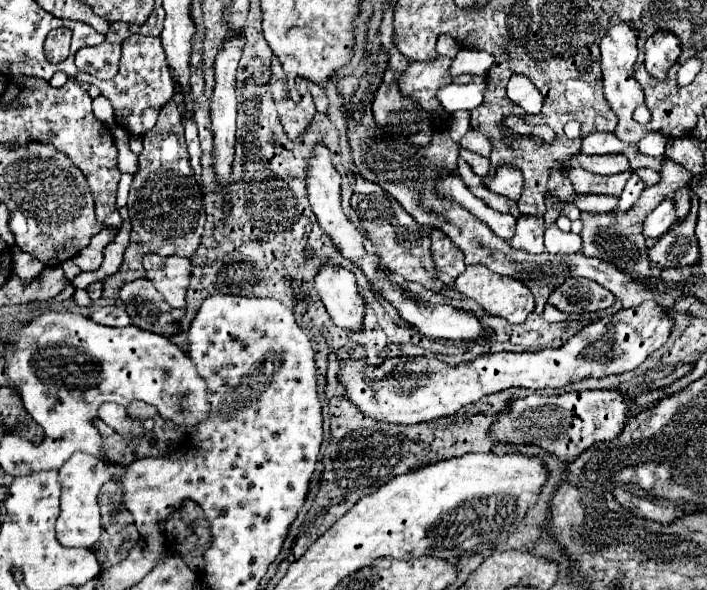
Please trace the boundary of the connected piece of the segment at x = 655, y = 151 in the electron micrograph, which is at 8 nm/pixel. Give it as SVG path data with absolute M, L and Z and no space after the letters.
M656 133L644 137L644 139L638 143L640 153L654 157L663 155L664 147L666 147L666 139L664 139L662 135L656 135Z

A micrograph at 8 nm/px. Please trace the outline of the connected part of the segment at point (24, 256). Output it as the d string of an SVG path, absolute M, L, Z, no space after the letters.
M14 249L12 253L12 261L14 261L14 273L24 281L28 283L30 279L38 277L38 273L42 273L44 269L44 263L40 263L36 257L20 251L20 249Z

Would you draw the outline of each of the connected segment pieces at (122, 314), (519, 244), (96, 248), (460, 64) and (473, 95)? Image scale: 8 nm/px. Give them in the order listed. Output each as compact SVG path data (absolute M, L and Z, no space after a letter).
M108 305L92 313L92 319L100 325L110 325L110 327L126 327L130 325L130 315L124 305Z
M520 217L516 233L509 244L517 250L524 250L530 254L544 253L544 237L542 237L544 231L544 223L540 217Z
M106 227L104 233L98 233L92 243L80 251L80 255L74 257L74 263L82 269L82 271L96 271L102 265L104 259L104 247L114 239L114 235L118 233L118 229L114 227Z
M460 49L456 53L456 57L452 59L452 65L448 69L448 75L454 79L458 75L470 73L470 75L486 75L488 67L492 65L492 55L484 53L484 51L468 51L468 49Z
M473 76L468 85L456 85L450 83L448 87L440 89L440 103L446 107L448 113L458 110L472 111L478 107L483 99L486 89L486 78L484 76Z

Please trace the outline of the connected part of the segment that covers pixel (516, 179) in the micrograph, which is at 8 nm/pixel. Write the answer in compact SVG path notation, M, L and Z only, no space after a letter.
M498 167L494 179L486 185L490 191L498 193L498 195L504 195L508 199L514 199L518 201L520 197L520 191L522 191L522 183L524 183L524 177L522 177L522 171L518 167Z

